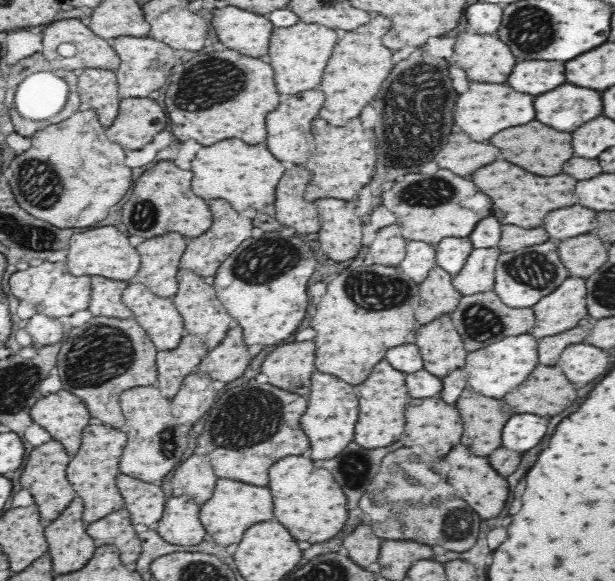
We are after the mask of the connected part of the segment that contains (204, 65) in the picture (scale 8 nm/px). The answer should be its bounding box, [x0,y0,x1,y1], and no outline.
[165,49,278,146]

